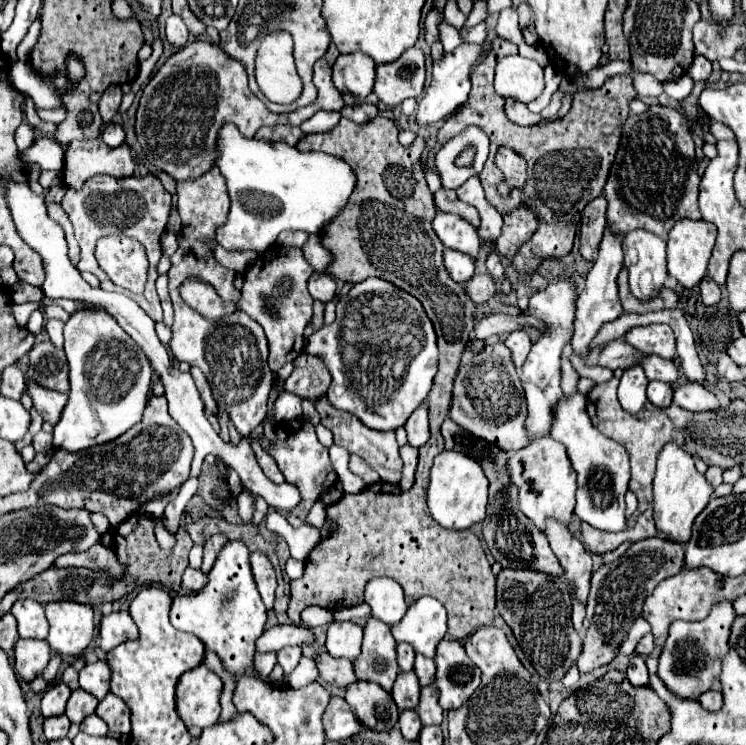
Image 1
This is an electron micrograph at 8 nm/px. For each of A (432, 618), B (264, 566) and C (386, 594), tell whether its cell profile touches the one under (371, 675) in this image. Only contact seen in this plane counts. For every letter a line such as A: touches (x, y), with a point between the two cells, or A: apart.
A: touches (392, 635)
B: apart
C: touches (381, 620)

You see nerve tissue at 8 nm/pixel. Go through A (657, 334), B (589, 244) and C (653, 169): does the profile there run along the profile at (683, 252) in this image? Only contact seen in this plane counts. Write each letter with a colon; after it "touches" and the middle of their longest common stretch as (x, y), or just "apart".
A: apart
B: apart
C: touches (681, 219)

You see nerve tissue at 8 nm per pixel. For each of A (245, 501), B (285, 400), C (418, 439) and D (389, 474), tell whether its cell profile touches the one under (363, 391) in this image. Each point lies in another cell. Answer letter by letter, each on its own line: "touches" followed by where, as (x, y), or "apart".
A: apart
B: apart
C: touches (412, 413)
D: touches (356, 417)

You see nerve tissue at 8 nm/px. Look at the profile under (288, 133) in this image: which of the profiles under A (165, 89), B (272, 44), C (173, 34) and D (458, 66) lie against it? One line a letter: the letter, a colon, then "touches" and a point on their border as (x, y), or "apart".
A: touches (276, 125)
B: apart
C: apart
D: apart

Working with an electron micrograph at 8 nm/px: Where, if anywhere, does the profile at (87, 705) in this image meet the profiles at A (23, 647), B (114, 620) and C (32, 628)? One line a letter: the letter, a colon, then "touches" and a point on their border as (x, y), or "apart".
A: apart
B: apart
C: apart

